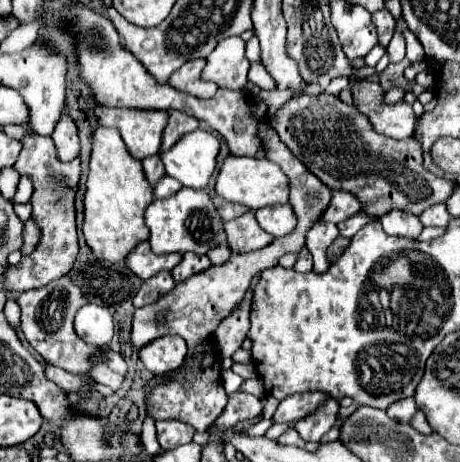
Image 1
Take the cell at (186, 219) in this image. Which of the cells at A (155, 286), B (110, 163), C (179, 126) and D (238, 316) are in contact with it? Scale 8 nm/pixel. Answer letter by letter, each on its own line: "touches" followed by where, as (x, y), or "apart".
A: apart
B: touches (146, 222)
C: apart
D: apart

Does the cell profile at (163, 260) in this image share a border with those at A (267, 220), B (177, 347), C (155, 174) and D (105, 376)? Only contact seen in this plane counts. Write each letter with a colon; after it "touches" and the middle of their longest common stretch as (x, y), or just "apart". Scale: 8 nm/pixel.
A: apart
B: apart
C: apart
D: apart

